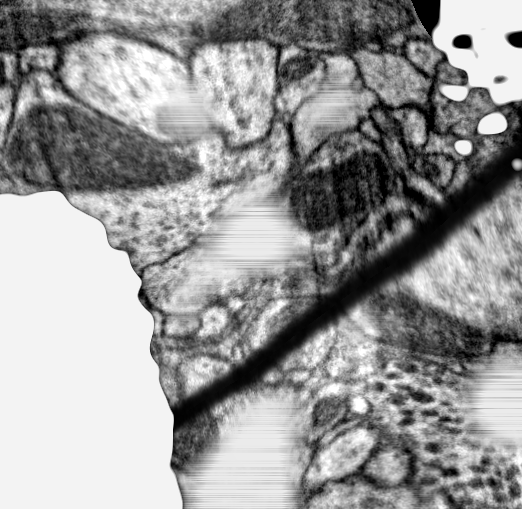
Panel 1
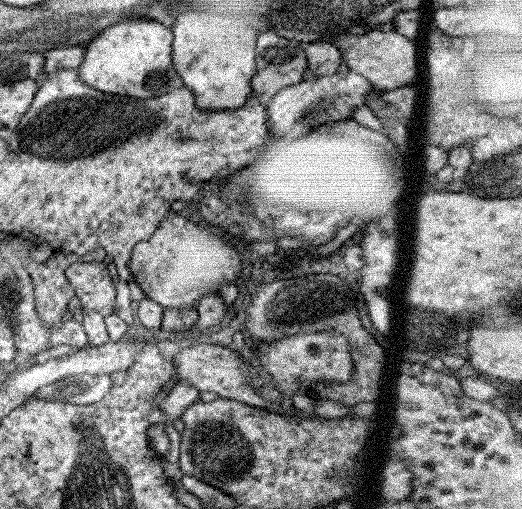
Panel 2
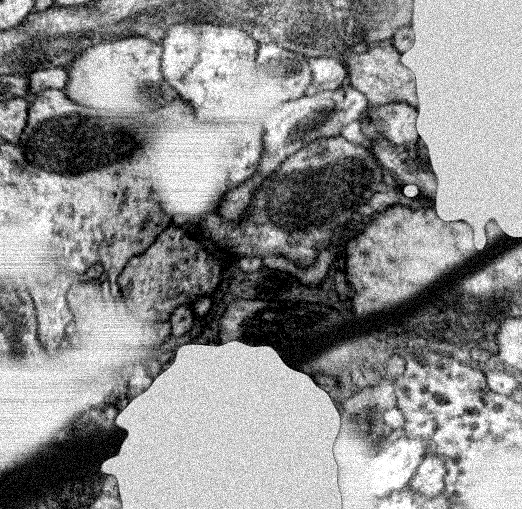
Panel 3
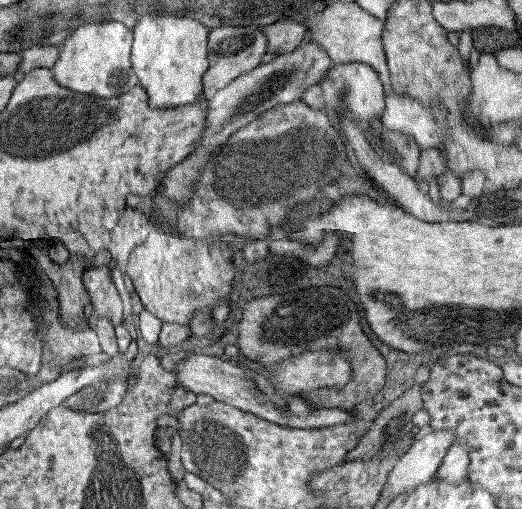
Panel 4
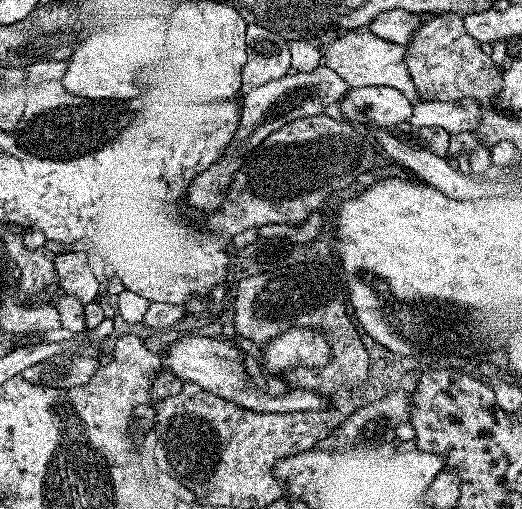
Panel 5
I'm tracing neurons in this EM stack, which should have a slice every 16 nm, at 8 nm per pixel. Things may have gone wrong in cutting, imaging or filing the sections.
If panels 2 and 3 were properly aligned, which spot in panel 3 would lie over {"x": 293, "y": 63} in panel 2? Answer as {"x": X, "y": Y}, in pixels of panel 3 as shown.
{"x": 295, "y": 77}

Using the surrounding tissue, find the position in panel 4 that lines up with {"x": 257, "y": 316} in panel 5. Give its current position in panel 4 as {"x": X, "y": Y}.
{"x": 264, "y": 340}

